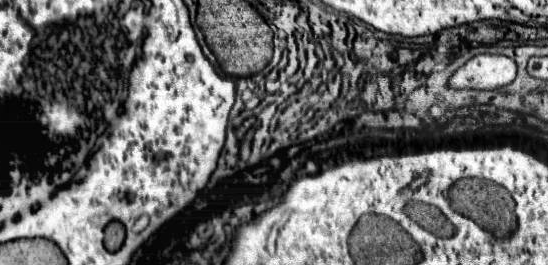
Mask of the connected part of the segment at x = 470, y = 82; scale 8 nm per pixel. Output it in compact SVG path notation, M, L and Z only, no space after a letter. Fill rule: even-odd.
M475 55L451 77L455 89L497 89L509 85L517 75L517 63L505 55Z

